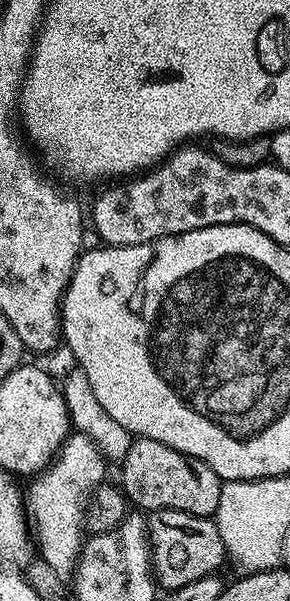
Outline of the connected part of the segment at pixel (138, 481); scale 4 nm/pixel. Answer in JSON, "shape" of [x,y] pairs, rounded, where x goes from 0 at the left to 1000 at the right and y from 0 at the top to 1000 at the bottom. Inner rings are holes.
{"shape":[[[455,729],[445,754],[431,754],[407,784],[424,822],[462,842],[466,837],[479,842],[469,845],[507,854],[634,850],[655,857],[728,860],[748,847],[748,834],[762,834],[769,804],[755,790],[686,764],[648,764],[610,747],[555,740],[555,734]]]}

